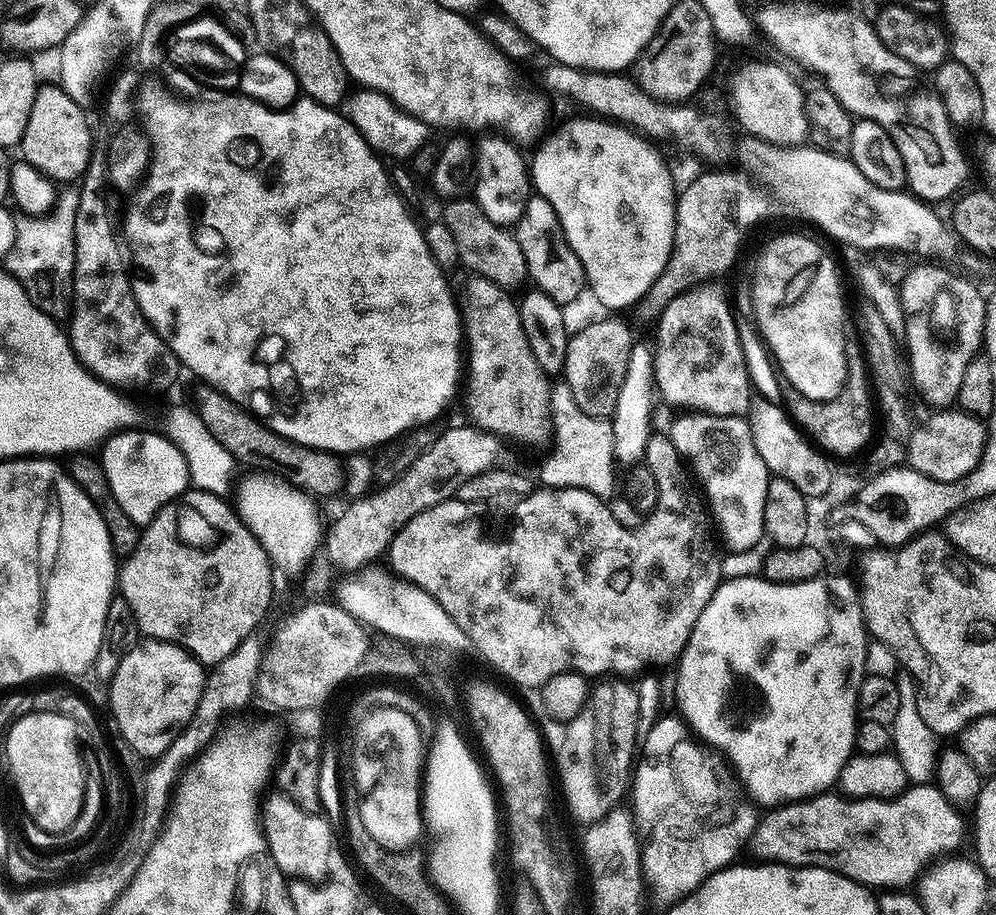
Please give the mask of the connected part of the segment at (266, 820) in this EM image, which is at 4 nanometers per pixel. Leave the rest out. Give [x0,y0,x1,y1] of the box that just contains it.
[258,791,333,882]

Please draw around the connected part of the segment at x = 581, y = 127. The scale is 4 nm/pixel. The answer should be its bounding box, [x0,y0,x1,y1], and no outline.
[530,114,678,310]

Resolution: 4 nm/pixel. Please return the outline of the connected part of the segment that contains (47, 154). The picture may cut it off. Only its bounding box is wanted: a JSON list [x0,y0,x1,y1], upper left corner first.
[22,84,92,182]

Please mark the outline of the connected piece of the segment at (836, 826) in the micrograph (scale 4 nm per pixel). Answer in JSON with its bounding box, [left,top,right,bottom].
[750,782,964,890]

